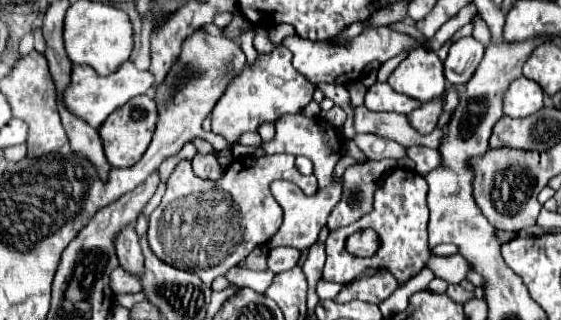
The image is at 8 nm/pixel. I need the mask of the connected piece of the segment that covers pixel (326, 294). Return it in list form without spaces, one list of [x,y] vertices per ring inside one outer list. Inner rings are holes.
[[[319,279],[317,285],[315,285],[319,299],[331,299],[331,297],[335,297],[335,293],[339,293],[339,289],[341,289],[339,283],[327,283],[323,279]]]

